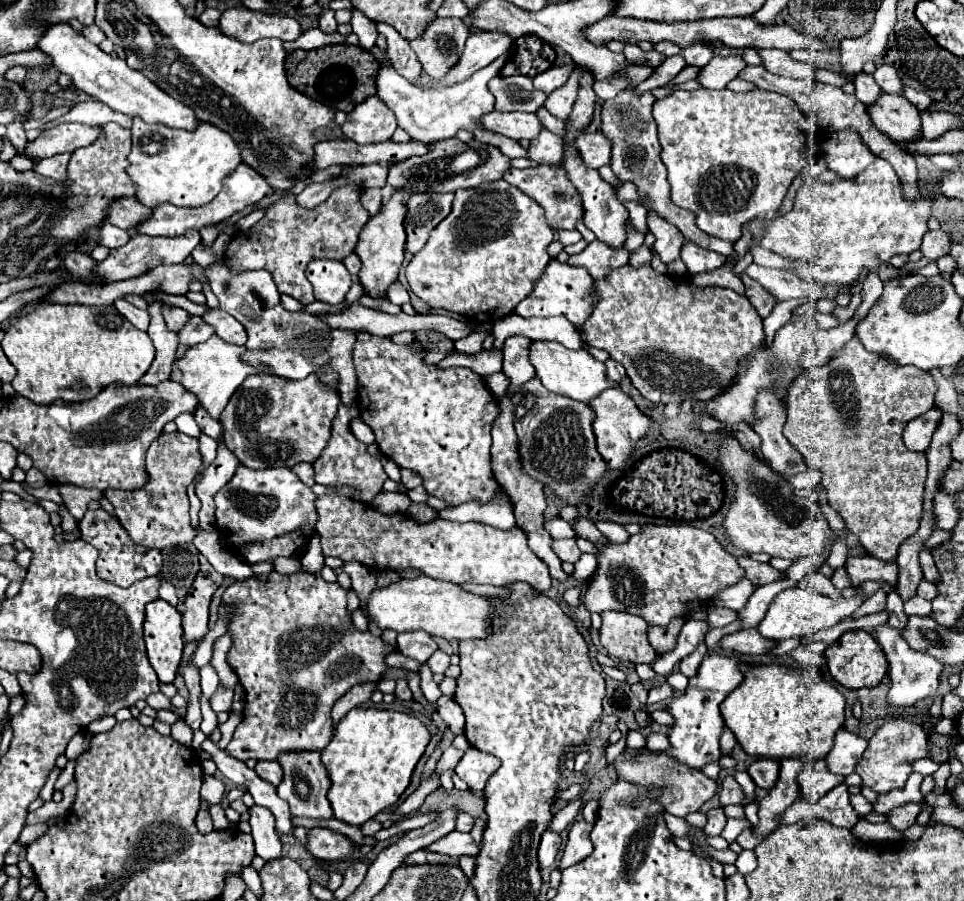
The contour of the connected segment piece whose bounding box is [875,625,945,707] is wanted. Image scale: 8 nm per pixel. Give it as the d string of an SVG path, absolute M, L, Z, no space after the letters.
M889 625L877 627L875 639L879 641L879 645L881 645L881 649L883 649L883 653L887 655L887 661L889 661L889 679L891 679L891 689L887 693L887 703L889 705L895 705L895 707L913 707L919 699L933 697L937 693L939 673L945 667L941 661L911 649L905 643L905 639L899 635L899 631L889 627Z

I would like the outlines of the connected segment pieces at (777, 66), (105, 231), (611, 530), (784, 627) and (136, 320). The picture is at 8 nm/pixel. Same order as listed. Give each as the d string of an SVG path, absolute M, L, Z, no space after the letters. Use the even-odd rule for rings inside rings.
M761 49L759 55L761 55L761 59L763 59L763 67L765 67L769 73L809 81L807 75L813 71L813 67L811 67L809 63L793 61L787 51L781 51L781 49Z
M105 221L105 223L101 225L101 229L99 229L99 243L101 243L101 245L105 245L105 247L109 247L109 249L115 249L115 247L125 245L127 241L129 241L129 235L127 235L123 229L111 225L109 221Z
M597 521L595 527L597 527L607 539L611 539L611 541L615 541L615 543L621 543L621 541L629 539L629 533L627 533L619 523L613 523L613 521Z
M791 587L779 593L773 603L769 605L769 611L765 613L763 621L757 625L757 631L771 641L783 641L791 637L807 637L813 635L821 629L837 625L841 619L849 617L857 607L861 607L861 599L829 599L823 597L811 589L801 589L801 587Z
M117 299L113 305L115 305L115 309L117 309L129 323L133 323L133 327L136 327L139 331L147 331L150 322L150 316L147 311L141 311L141 309L133 307L133 305L127 303L125 299Z

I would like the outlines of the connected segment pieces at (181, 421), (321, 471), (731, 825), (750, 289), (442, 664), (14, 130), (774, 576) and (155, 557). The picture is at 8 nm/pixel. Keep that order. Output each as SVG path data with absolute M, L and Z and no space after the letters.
M181 413L179 419L175 419L175 423L177 423L177 429L179 429L181 433L185 433L185 435L199 437L199 433L201 433L199 427L197 427L197 423L195 423L193 413Z
M341 405L335 421L333 421L333 431L331 431L331 439L329 445L325 447L325 453L321 453L321 457L313 463L315 469L315 481L321 485L351 485L351 487L359 487L361 493L355 497L363 503L369 503L383 487L383 481L387 479L387 473L381 465L381 461L373 455L367 453L367 445L363 445L361 441L357 441L351 431L349 431L349 421L355 419L359 415L357 405L355 407L345 407Z
M729 819L721 837L725 837L729 843L735 841L735 837L743 831L743 829L751 829L751 821L749 819Z
M745 273L741 275L741 279L743 279L743 285L745 285L745 295L747 295L747 299L755 305L755 309L757 309L757 313L759 313L761 317L767 317L767 315L773 311L773 307L777 305L777 301L775 301L773 297L769 297L769 293L761 291L761 289L753 283L753 279L745 277Z
M435 651L427 663L433 673L445 673L445 669L449 667L449 655L443 651Z
M17 115L17 117L9 123L9 127L7 127L7 137L9 137L9 141L15 145L15 149L17 149L19 153L23 153L23 147L25 147L25 143L27 143L23 123L25 123L25 117Z
M747 555L737 557L737 563L739 563L739 567L745 569L747 579L751 579L755 585L765 585L765 583L771 583L771 581L777 581L783 577L783 573L773 569L769 563L759 563Z
M103 509L87 511L83 515L83 519L79 521L79 529L81 529L81 539L87 541L87 543L91 543L99 551L97 575L101 579L105 579L109 583L115 583L119 587L131 587L139 579L153 577L153 575L161 573L161 565L163 565L161 551L157 551L157 549L145 549L145 547L135 545L129 539L129 533L125 531L125 527L111 513L103 511Z

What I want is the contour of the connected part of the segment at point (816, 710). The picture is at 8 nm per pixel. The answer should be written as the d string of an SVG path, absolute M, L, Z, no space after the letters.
M757 665L745 673L745 679L737 689L733 689L725 701L719 705L721 717L731 729L747 755L769 757L769 759L787 759L795 757L805 763L825 759L829 749L833 747L835 733L843 727L845 713L845 697L819 675L811 675L807 671L791 671L781 665Z

